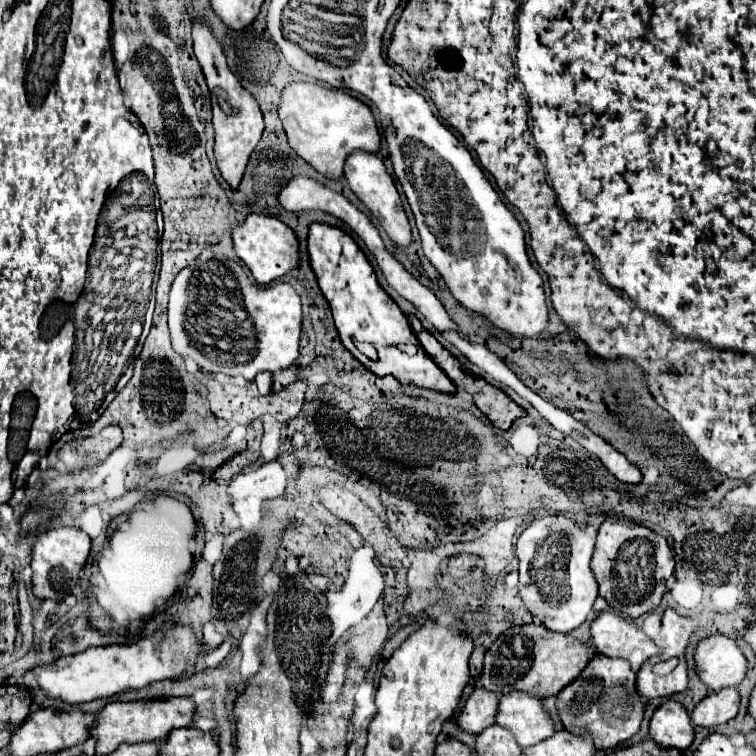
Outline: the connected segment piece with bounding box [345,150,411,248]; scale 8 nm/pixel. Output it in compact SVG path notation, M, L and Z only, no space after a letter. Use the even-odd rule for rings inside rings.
M357 152L349 156L349 162L345 164L345 178L349 182L349 188L355 192L355 196L365 204L365 208L379 220L381 228L387 232L387 236L399 246L407 248L411 244L411 226L407 220L407 214L401 204L401 196L395 188L393 178L387 174L387 168L383 160L377 154L365 154Z

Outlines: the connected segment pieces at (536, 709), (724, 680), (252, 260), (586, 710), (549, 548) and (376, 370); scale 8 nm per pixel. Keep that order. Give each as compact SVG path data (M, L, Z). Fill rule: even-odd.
M525 692L501 696L495 724L509 730L521 748L533 746L555 732L547 712L541 708L541 700Z
M723 634L703 638L695 648L693 660L699 680L711 692L719 692L727 686L737 686L747 672L745 656L737 644Z
M249 214L245 222L233 230L233 244L237 256L245 262L259 284L269 284L299 266L299 240L295 232L275 216Z
M595 654L585 666L585 670L579 674L579 678L575 678L557 694L557 714L563 722L563 728L575 736L579 736L583 730L593 738L593 744L599 750L617 748L621 742L637 734L639 724L643 720L643 712L645 712L645 700L635 690L635 672L631 670L629 662L625 662L623 658L609 658L603 654Z
M563 514L535 520L519 536L519 596L531 616L539 618L547 630L569 634L587 620L597 598L597 582L589 566L593 546L595 538Z
M311 224L309 228L309 258L315 270L317 282L323 296L329 300L335 326L343 346L375 376L395 376L401 384L413 384L425 390L435 390L443 394L455 394L455 384L437 368L437 364L425 354L417 336L413 334L407 316L401 308L389 298L389 294L379 286L377 276L367 262L365 254L347 236L343 230L327 224ZM355 342L369 342L377 348L379 358L375 362L367 360L357 348Z

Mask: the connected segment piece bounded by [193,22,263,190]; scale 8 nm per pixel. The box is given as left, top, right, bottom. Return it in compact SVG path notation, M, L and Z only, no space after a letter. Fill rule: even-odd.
M197 22L193 26L193 46L195 46L195 56L207 78L207 86L211 90L217 168L219 168L221 176L225 178L225 182L229 184L229 188L237 190L239 182L243 178L245 166L249 162L249 156L255 150L255 146L263 134L263 116L261 116L257 100L239 84L239 80L229 70L219 42L215 40L211 30L203 22Z

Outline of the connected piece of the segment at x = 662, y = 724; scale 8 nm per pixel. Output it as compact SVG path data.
M673 700L659 706L649 722L649 736L661 748L685 750L691 746L695 734L687 710Z

